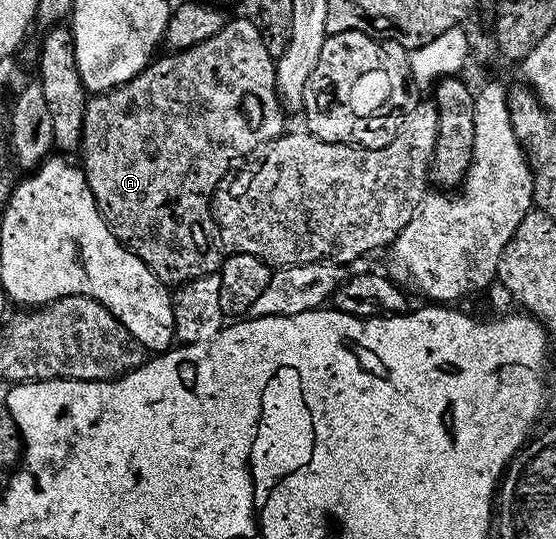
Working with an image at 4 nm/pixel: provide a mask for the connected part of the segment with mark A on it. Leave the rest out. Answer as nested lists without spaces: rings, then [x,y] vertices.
[[[231,17],[226,20],[224,27],[219,32],[213,33],[213,37],[209,37],[209,41],[201,41],[201,45],[193,45],[184,51],[160,54],[158,58],[148,63],[140,75],[133,77],[129,82],[123,83],[111,91],[100,91],[92,94],[88,98],[81,144],[83,175],[87,179],[89,189],[97,201],[99,212],[102,213],[103,220],[107,222],[109,230],[163,283],[182,285],[206,275],[214,275],[223,266],[225,251],[217,238],[217,224],[215,216],[211,213],[211,201],[214,199],[215,190],[220,183],[228,178],[229,172],[232,170],[231,163],[236,162],[235,164],[238,164],[240,161],[254,156],[257,147],[275,139],[278,135],[284,134],[283,115],[285,116],[285,108],[276,91],[275,67],[276,56],[271,55],[269,49],[265,49],[258,22],[254,18],[233,19]]]

